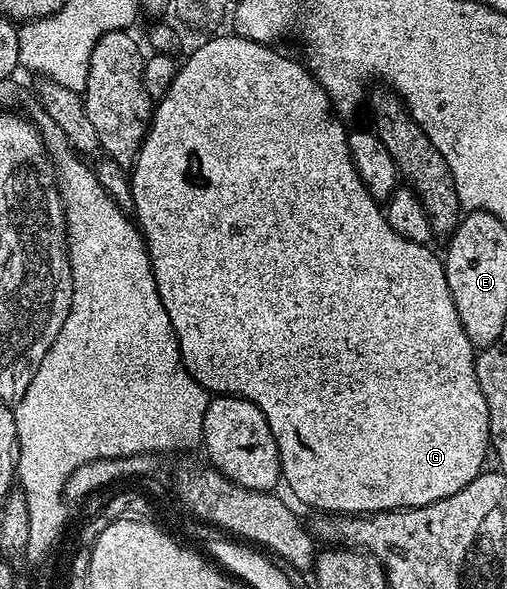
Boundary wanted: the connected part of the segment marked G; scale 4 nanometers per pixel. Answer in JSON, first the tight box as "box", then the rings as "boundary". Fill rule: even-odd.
{"box":[131,32,491,516],"boundary":[[[225,32],[220,36],[209,36],[193,53],[190,53],[177,68],[177,75],[167,88],[167,92],[156,103],[152,119],[149,123],[149,131],[141,145],[141,151],[137,154],[137,161],[131,167],[133,173],[133,210],[135,221],[141,231],[141,237],[145,240],[145,247],[149,253],[149,263],[155,276],[155,288],[159,292],[159,300],[163,300],[163,308],[167,308],[167,316],[173,325],[173,331],[179,344],[181,362],[187,368],[187,372],[200,386],[217,396],[237,396],[246,398],[251,404],[255,404],[263,412],[271,432],[275,436],[275,444],[279,448],[279,460],[281,461],[281,478],[289,485],[289,490],[305,506],[314,506],[317,512],[328,512],[333,516],[368,516],[379,514],[386,510],[404,510],[406,506],[426,506],[435,500],[443,500],[455,496],[471,480],[475,480],[486,469],[485,453],[491,450],[489,436],[489,413],[487,412],[487,400],[483,396],[483,388],[479,388],[477,379],[477,360],[472,348],[472,340],[464,331],[460,323],[459,314],[455,308],[455,300],[451,296],[451,290],[447,284],[444,261],[426,243],[413,243],[395,232],[395,228],[388,223],[386,211],[382,203],[375,201],[371,192],[365,186],[365,181],[359,176],[359,172],[353,163],[353,157],[349,151],[349,134],[340,117],[335,113],[333,100],[328,92],[317,83],[316,78],[300,61],[288,58],[285,54],[273,50],[272,45],[255,40],[242,38],[236,32]]]}

